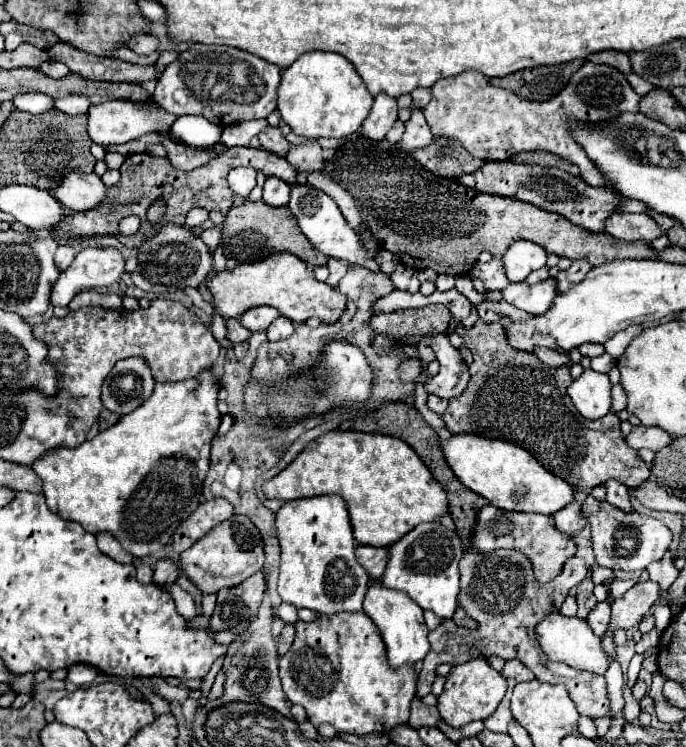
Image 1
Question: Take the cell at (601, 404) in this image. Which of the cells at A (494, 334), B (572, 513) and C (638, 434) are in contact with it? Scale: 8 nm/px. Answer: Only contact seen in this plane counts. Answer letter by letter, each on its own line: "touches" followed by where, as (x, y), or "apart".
A: touches (576, 407)
B: apart
C: apart

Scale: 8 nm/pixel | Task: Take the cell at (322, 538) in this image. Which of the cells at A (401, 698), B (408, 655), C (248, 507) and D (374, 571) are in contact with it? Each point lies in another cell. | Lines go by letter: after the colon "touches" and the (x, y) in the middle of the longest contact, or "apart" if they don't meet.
A: touches (341, 612)
B: touches (364, 594)
C: touches (273, 522)
D: touches (360, 563)

